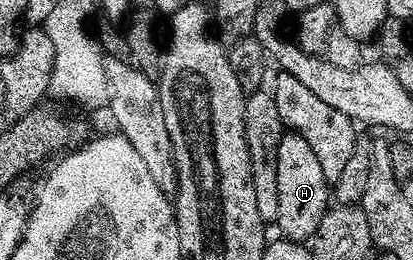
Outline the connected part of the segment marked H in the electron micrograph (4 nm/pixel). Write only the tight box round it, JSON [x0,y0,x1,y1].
[275,133,331,243]

